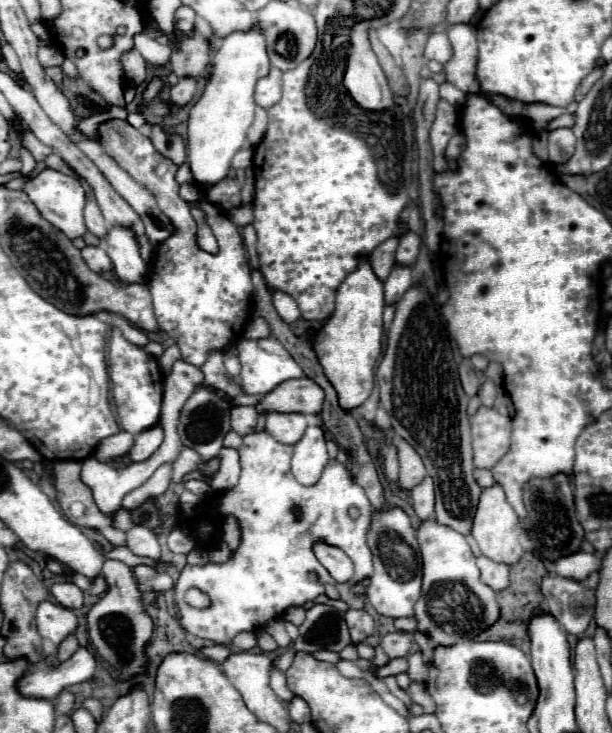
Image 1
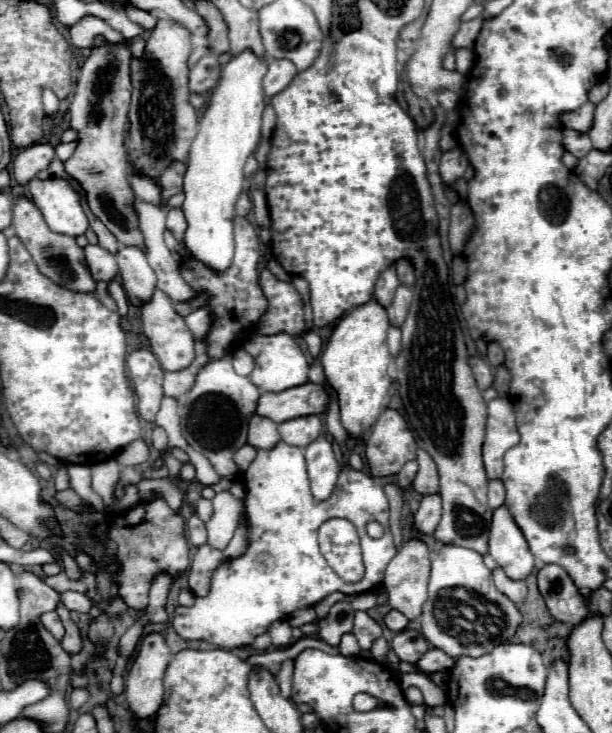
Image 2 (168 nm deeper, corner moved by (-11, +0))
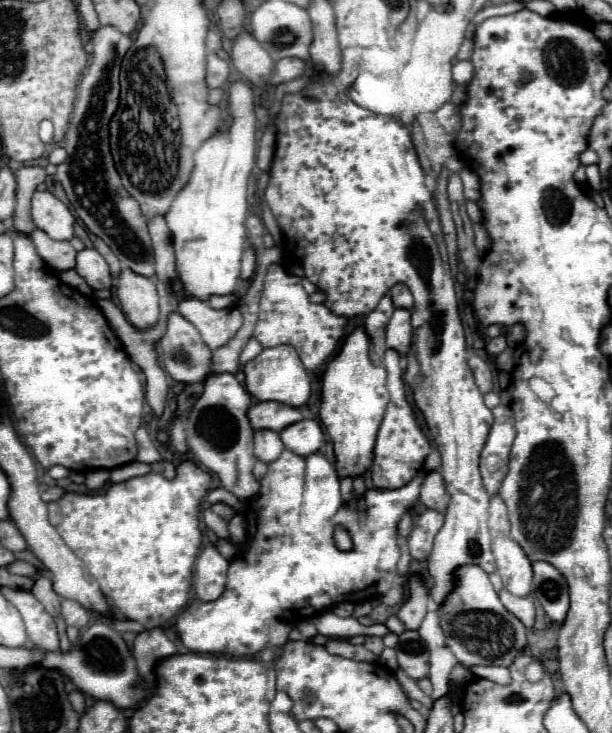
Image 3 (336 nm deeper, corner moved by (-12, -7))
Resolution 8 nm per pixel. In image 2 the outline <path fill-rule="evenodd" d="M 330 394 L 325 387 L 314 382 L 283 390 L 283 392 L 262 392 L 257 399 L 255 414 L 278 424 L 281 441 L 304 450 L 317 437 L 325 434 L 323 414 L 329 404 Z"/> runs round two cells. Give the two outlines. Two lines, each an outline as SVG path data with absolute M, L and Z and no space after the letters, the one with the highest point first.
M314 382L283 390L283 392L262 392L257 399L255 414L268 418L279 425L306 415L323 416L329 404L330 394L325 387Z
M311 414L279 423L281 441L304 450L317 437L325 434L323 419L323 416Z

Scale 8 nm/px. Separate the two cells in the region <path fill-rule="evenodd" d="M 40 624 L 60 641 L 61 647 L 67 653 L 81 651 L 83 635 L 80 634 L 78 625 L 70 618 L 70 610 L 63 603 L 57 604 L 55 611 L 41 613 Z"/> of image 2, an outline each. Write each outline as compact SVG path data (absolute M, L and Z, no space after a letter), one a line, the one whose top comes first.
M59 603L55 607L55 612L57 612L64 626L63 639L60 640L61 647L67 653L81 651L83 635L80 634L78 625L70 618L70 610L67 610L63 603Z
M50 610L41 613L40 624L43 624L48 632L54 636L55 640L60 641L63 639L64 626L61 623L61 619L57 615L57 612Z

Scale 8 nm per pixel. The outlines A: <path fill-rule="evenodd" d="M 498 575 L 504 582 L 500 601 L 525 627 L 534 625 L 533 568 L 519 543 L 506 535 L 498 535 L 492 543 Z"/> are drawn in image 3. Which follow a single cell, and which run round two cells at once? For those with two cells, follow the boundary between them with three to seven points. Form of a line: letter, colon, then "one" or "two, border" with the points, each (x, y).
A: two, border (506, 589), (517, 596), (531, 596)

